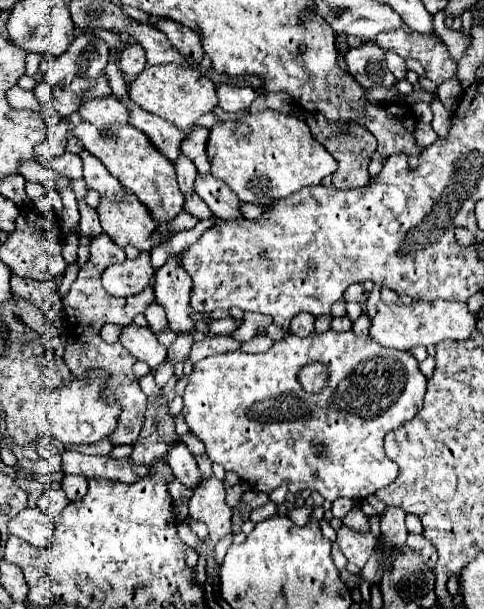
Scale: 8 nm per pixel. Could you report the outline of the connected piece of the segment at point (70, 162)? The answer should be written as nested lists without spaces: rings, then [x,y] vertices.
[[[65,152],[63,156],[59,156],[59,158],[51,160],[51,162],[45,162],[45,166],[53,168],[53,170],[57,170],[57,172],[61,172],[61,174],[65,174],[65,176],[71,178],[71,180],[77,180],[77,178],[83,176],[83,164],[81,164],[79,154]]]

